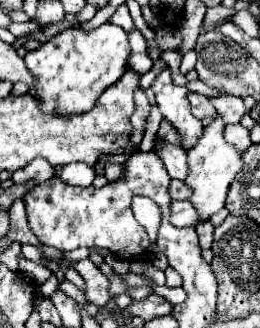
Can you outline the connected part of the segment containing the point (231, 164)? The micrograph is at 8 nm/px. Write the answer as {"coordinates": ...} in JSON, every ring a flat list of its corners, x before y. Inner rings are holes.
{"coordinates":[[215,117,215,121,209,127,205,127,205,133,199,139,199,143,189,151,189,175,185,179,185,185,193,191,189,201,197,209,201,223,209,221,211,215,215,215,217,211,223,209,225,197,227,197,227,191,229,191,229,185,231,185,231,179,243,167,241,153,235,151,231,145,227,145,227,141,223,139,223,127,225,127,223,121]]}

